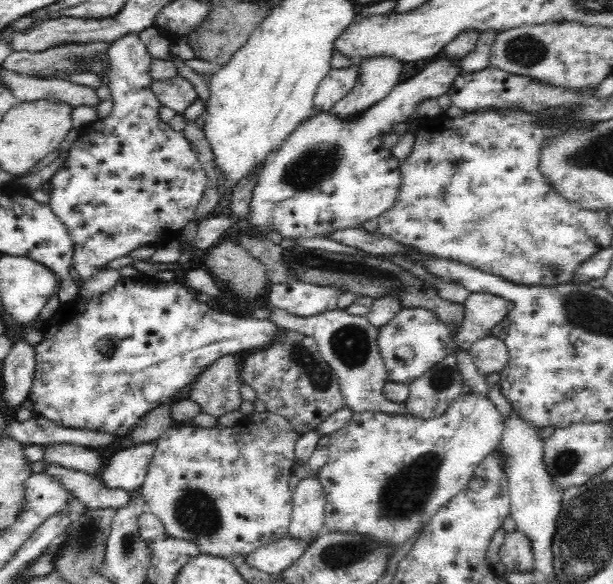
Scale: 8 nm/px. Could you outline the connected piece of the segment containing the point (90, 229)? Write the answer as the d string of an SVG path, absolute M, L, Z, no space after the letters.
M141 32L127 33L126 35L121 36L120 39L117 39L109 47L108 59L110 61L110 68L107 80L110 97L113 100L113 110L106 117L94 120L91 124L87 125L82 130L79 130L77 141L75 141L68 150L69 161L67 161L67 165L65 165L61 171L57 171L49 181L49 186L51 187L49 204L52 207L53 213L55 213L55 215L65 224L76 247L74 249L72 263L77 273L77 280L74 280L77 285L84 284L99 270L105 268L109 261L113 261L113 259L117 259L117 257L127 256L133 249L137 249L139 245L157 245L159 247L178 238L179 231L196 216L198 203L201 201L203 192L208 186L209 177L206 175L205 169L201 166L196 152L193 151L191 143L188 142L184 133L182 131L175 131L168 123L163 123L158 116L162 104L157 100L157 96L155 96L155 93L151 90L152 81L148 75L153 57L149 54L147 46L141 42Z

